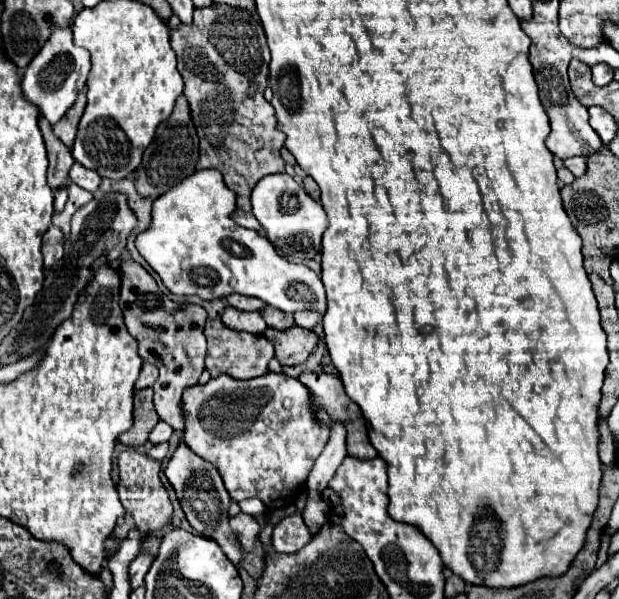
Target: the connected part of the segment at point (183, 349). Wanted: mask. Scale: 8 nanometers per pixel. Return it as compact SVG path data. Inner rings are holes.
M131 259L121 261L117 271L121 277L119 307L123 311L125 327L139 343L139 357L159 369L159 379L153 383L157 415L161 421L173 427L179 439L183 439L185 425L179 401L183 389L195 385L201 371L205 369L203 361L207 353L207 341L203 335L203 327L207 321L207 311L199 305L173 303L167 295L159 291L153 277Z

